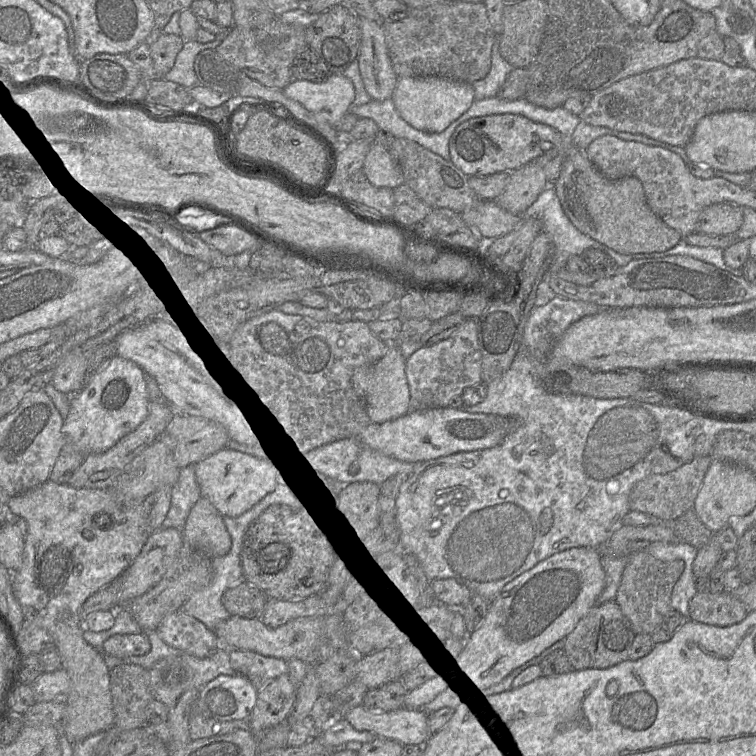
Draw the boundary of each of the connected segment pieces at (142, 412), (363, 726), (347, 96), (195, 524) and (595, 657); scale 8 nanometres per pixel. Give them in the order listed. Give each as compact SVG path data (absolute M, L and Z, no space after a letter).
M113 356L108 363L88 377L85 386L71 397L70 410L61 432L67 442L74 444L85 454L100 453L113 447L121 438L134 431L148 416L149 397L145 372L134 362Z
M357 706L344 713L343 718L358 731L368 731L401 745L423 746L431 737L428 715L422 710L371 712Z
M342 73L331 74L323 82L292 79L283 88L283 92L288 98L299 102L309 112L316 117L322 117L336 129L355 98L352 81Z
M204 496L191 509L183 529L185 544L214 559L226 555L231 548L231 537L223 516Z
M616 600L594 605L565 638L565 651L573 670L605 669L628 659L636 634Z

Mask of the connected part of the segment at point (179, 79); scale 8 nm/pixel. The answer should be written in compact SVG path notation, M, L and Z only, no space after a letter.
M230 28L215 35L215 40L208 43L199 43L195 40L184 41L182 49L178 52L174 65L163 78L168 81L180 84L186 89L198 85L198 79L194 72L194 60L200 51L205 49L215 50L229 34Z

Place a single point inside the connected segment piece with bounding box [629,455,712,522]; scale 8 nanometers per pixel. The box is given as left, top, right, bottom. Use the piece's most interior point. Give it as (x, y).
(665, 497)

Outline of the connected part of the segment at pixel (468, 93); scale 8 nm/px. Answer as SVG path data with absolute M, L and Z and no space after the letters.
M400 77L392 100L399 115L418 130L438 133L464 114L475 101L472 83L446 77Z

